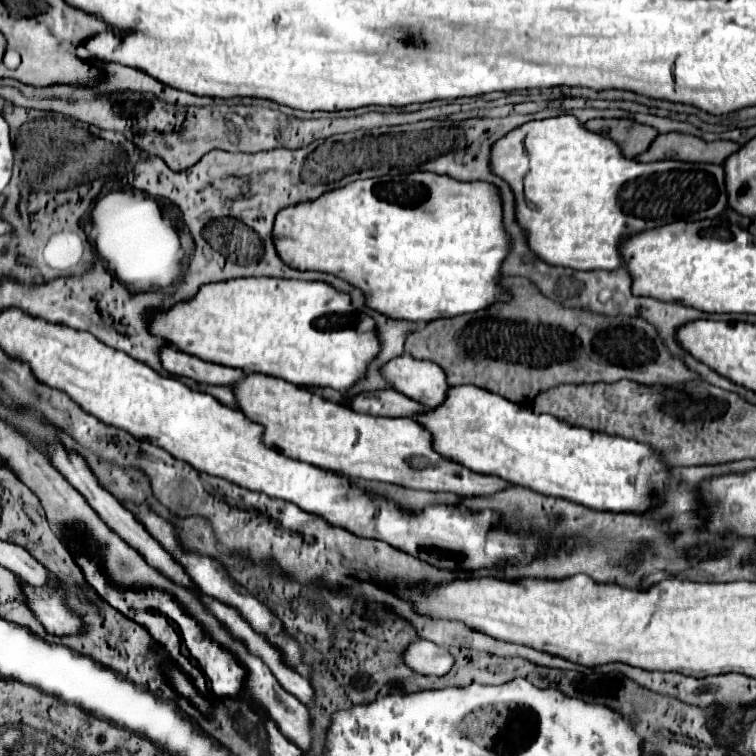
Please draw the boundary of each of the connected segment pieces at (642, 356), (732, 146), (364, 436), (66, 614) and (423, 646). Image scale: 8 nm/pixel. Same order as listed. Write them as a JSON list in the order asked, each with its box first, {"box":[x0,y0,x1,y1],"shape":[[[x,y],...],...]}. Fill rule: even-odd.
[{"box":[406,276,698,406],"shape":[[[520,276],[502,278],[502,286],[514,294],[510,302],[494,302],[486,310],[474,314],[462,314],[458,318],[440,318],[428,322],[422,330],[412,332],[406,338],[406,354],[418,360],[430,360],[446,370],[446,382],[450,386],[474,384],[494,394],[504,396],[510,402],[530,406],[534,396],[558,384],[580,384],[580,382],[618,382],[634,380],[640,384],[678,384],[698,378],[678,358],[668,354],[654,328],[638,316],[602,316],[590,310],[562,308],[538,292],[538,288]]]},{"box":[634,134,740,164],"shape":[[[658,134],[650,148],[638,154],[634,160],[638,162],[656,162],[656,160],[682,160],[682,162],[710,162],[722,164],[732,152],[740,146],[736,142],[704,142],[696,136],[688,134]]]},{"box":[232,374,510,496],"shape":[[[246,374],[232,386],[238,410],[264,428],[262,442],[288,458],[354,478],[400,484],[414,490],[454,492],[460,496],[494,494],[510,486],[496,476],[484,476],[442,458],[432,450],[432,436],[410,418],[386,418],[354,412],[328,402],[302,386],[266,374]]]},{"box":[24,584,80,634],"shape":[[[24,584],[26,598],[30,602],[32,612],[44,624],[46,632],[50,634],[78,634],[80,632],[80,618],[66,608],[66,590],[56,588],[32,588]]]},{"box":[402,640,454,676],"shape":[[[414,640],[408,650],[402,652],[402,660],[410,666],[410,670],[426,676],[444,676],[454,664],[448,650],[428,640]]]}]

